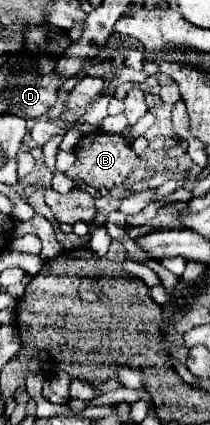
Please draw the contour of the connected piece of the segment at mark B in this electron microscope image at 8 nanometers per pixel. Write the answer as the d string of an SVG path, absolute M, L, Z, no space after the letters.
M101 129L81 137L73 153L75 153L77 161L75 161L75 165L65 175L69 179L75 179L75 181L83 179L87 185L95 187L97 191L99 189L113 189L113 187L123 185L127 175L135 167L139 167L139 157L133 153L131 145L127 145L119 135L111 135L111 133L105 133Z

